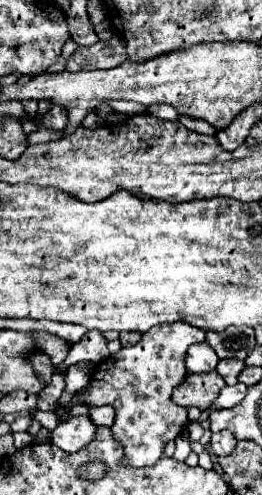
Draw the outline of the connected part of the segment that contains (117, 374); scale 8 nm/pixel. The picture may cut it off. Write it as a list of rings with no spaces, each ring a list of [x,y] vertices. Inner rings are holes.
[[[163,323],[147,331],[141,341],[133,347],[123,347],[119,353],[109,355],[101,365],[95,367],[93,381],[83,389],[85,399],[79,403],[85,407],[111,405],[117,409],[115,423],[111,427],[115,439],[125,447],[123,463],[127,467],[151,467],[163,457],[163,449],[181,431],[185,431],[189,419],[187,409],[171,401],[171,391],[183,383],[185,355],[189,345],[205,341],[205,331],[189,323]]]

